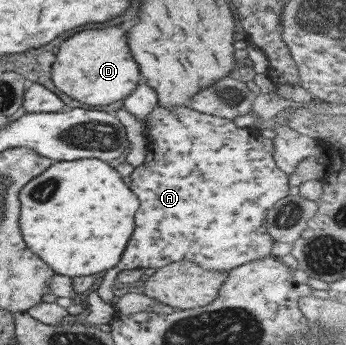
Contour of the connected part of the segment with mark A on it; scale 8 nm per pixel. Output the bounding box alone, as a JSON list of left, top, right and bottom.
[94,105,288,304]

